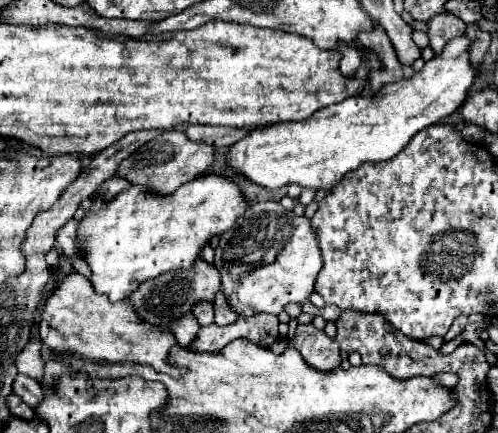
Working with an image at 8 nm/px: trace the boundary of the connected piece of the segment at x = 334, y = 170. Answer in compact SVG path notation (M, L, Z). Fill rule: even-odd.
M468 37L452 39L440 55L434 55L422 71L410 79L388 83L374 97L350 97L310 115L302 123L274 123L252 131L232 145L228 163L250 181L278 189L290 183L302 187L334 187L348 171L366 161L388 161L424 127L460 109L472 83L474 71L468 61Z

